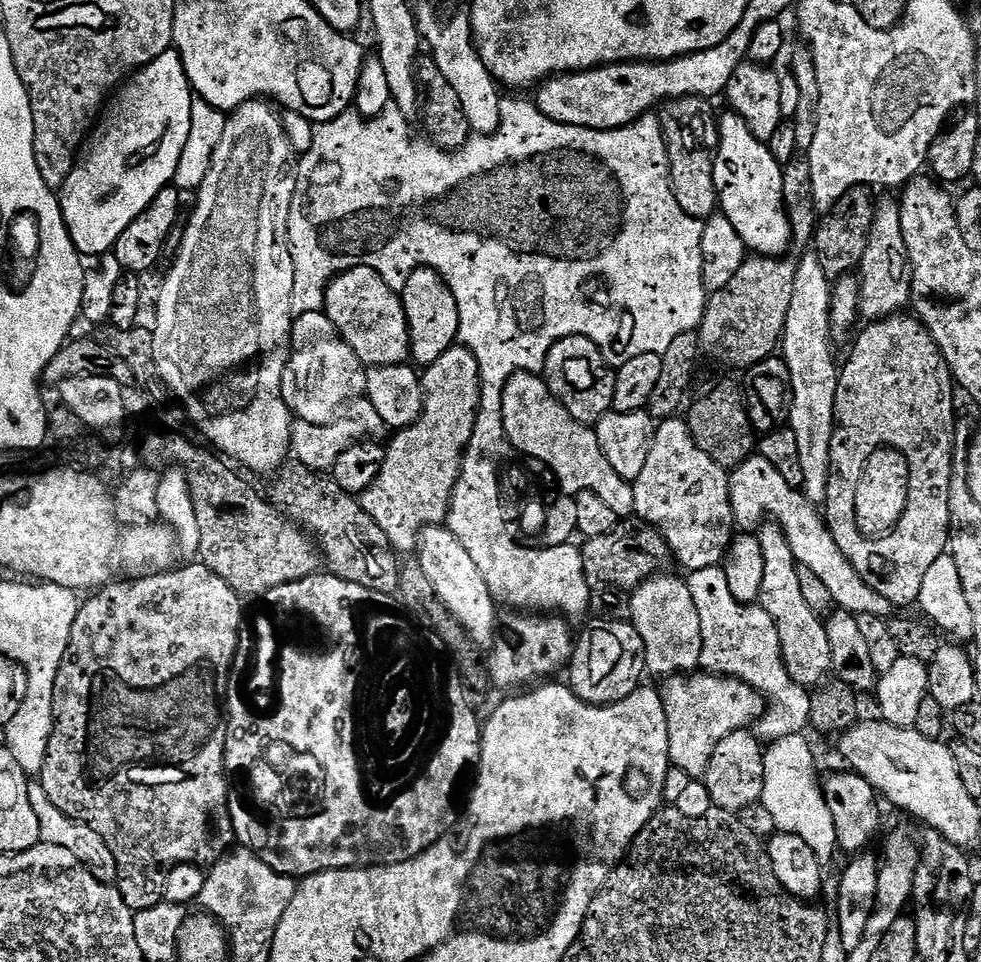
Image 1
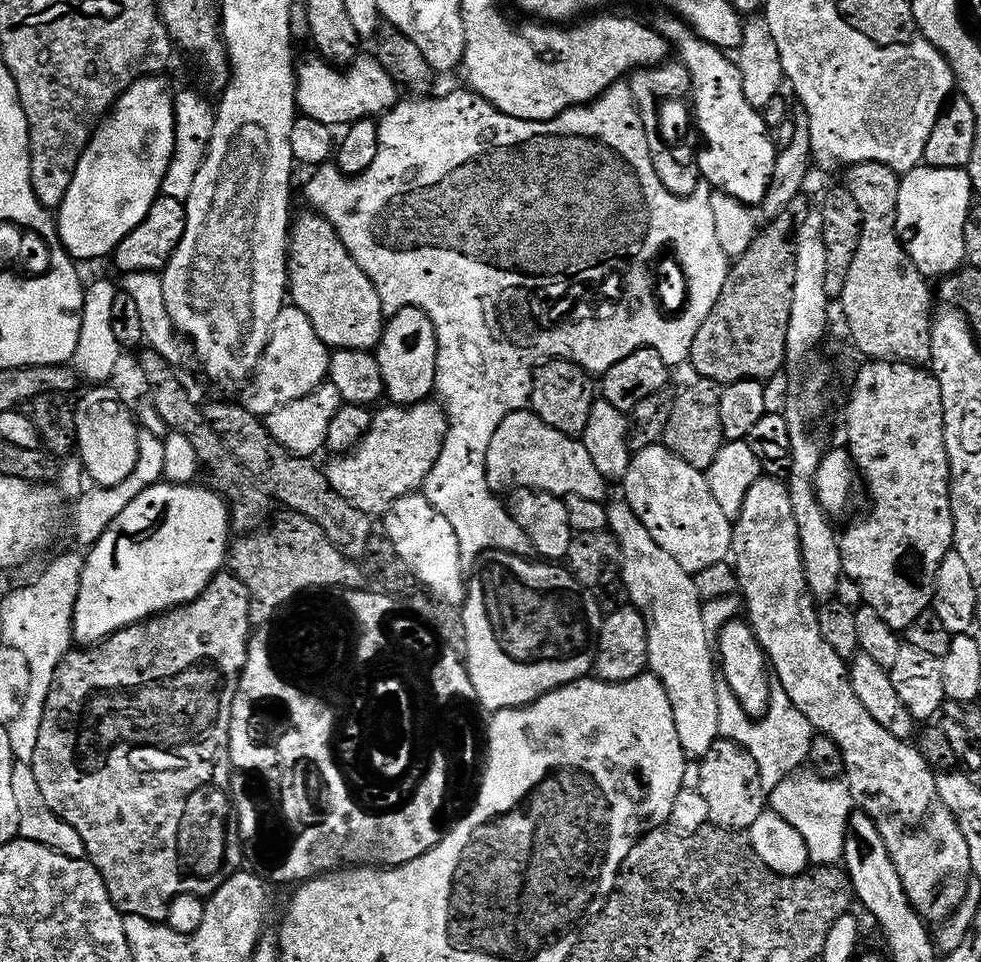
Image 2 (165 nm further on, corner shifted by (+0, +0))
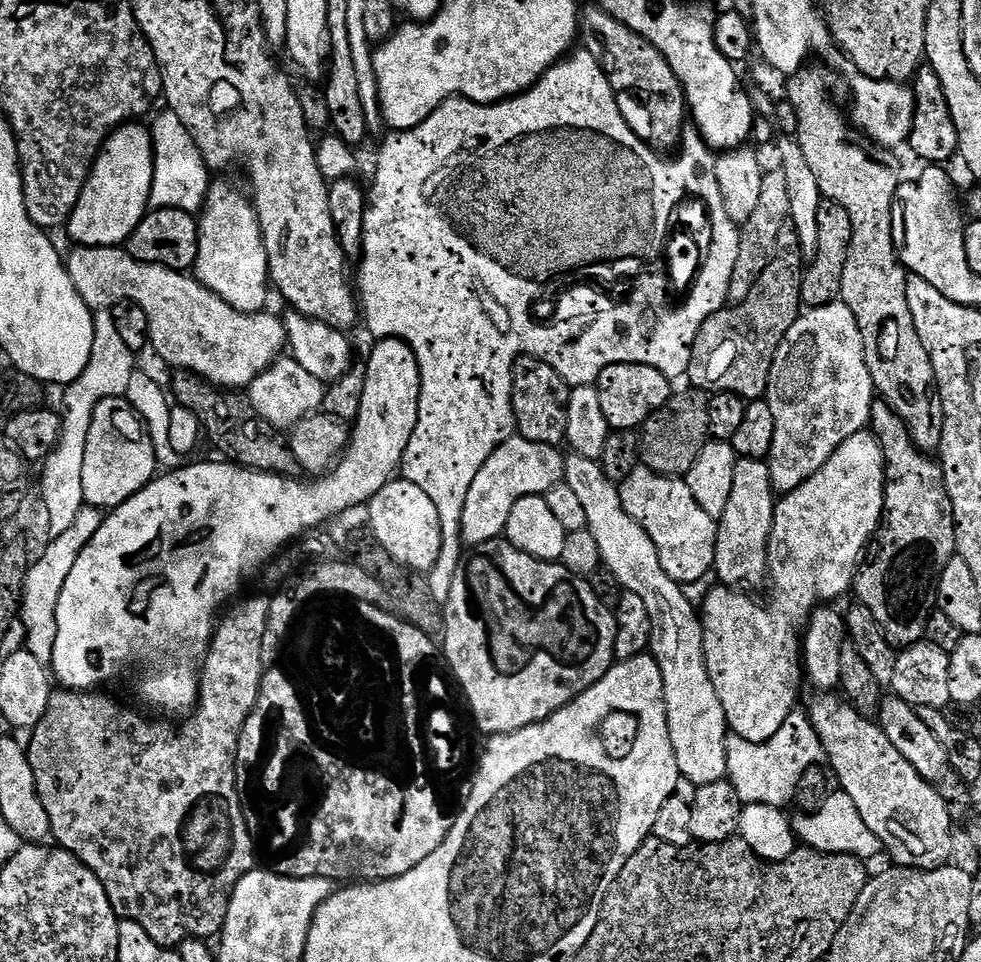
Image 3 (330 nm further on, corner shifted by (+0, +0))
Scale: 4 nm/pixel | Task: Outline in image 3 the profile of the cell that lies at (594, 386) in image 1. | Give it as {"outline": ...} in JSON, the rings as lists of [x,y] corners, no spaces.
{"outline":[[[522,356],[512,368],[512,409],[519,435],[530,442],[551,448],[563,445],[566,437],[566,414],[570,402],[570,385],[546,362]]]}

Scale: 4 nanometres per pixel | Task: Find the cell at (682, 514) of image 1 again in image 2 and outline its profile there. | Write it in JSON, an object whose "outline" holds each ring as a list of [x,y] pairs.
{"outline":[[[663,443],[633,455],[622,487],[623,503],[631,506],[642,526],[650,530],[650,538],[654,538],[682,570],[693,574],[708,572],[715,564],[731,557],[734,521],[726,518],[714,494],[710,494],[707,475],[690,466],[690,462],[682,462],[682,458],[665,448]]]}

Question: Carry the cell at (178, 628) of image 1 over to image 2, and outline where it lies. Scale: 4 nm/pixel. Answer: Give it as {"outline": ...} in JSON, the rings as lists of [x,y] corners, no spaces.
{"outline":[[[221,570],[197,600],[172,608],[169,612],[162,612],[159,616],[152,616],[140,624],[131,624],[95,646],[69,650],[54,674],[54,682],[50,686],[50,694],[46,698],[42,714],[42,726],[38,730],[38,747],[34,749],[31,762],[34,778],[42,790],[42,798],[46,798],[46,806],[50,806],[50,810],[54,810],[58,818],[74,826],[74,830],[82,834],[87,859],[100,871],[100,877],[106,882],[114,906],[124,916],[137,916],[153,922],[167,921],[168,905],[174,897],[211,896],[241,867],[240,859],[245,859],[240,825],[232,803],[230,726],[240,676],[248,661],[248,645],[253,628],[248,592],[231,571]]]}

